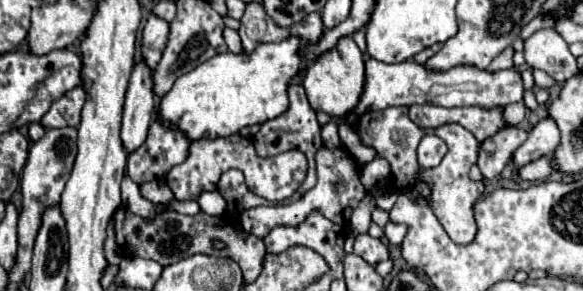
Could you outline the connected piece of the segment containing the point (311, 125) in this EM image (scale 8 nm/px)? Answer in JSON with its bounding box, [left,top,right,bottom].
[253,82,323,200]

